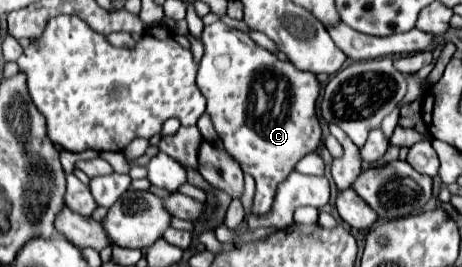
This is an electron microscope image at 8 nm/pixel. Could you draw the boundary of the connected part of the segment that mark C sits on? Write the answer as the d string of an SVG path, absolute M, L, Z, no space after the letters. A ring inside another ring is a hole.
M215 21L203 29L205 55L197 73L197 85L207 99L207 111L219 133L223 147L241 163L245 173L251 173L257 191L253 199L253 213L265 213L273 205L277 185L295 169L295 163L307 153L315 151L321 141L319 117L315 113L315 101L319 95L319 81L313 73L297 71L289 61L281 61L275 53L259 47L251 37L239 29L229 29L225 23Z

